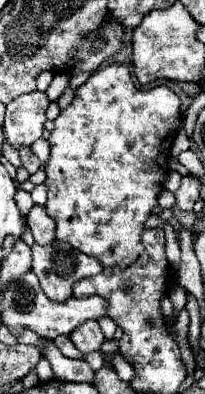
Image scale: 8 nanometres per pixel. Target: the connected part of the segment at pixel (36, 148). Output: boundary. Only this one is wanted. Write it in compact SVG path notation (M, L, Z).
M45 138L35 140L35 142L31 144L31 150L37 154L37 158L39 158L43 164L47 162L47 158L49 158L49 144L47 144L47 140L45 140Z

